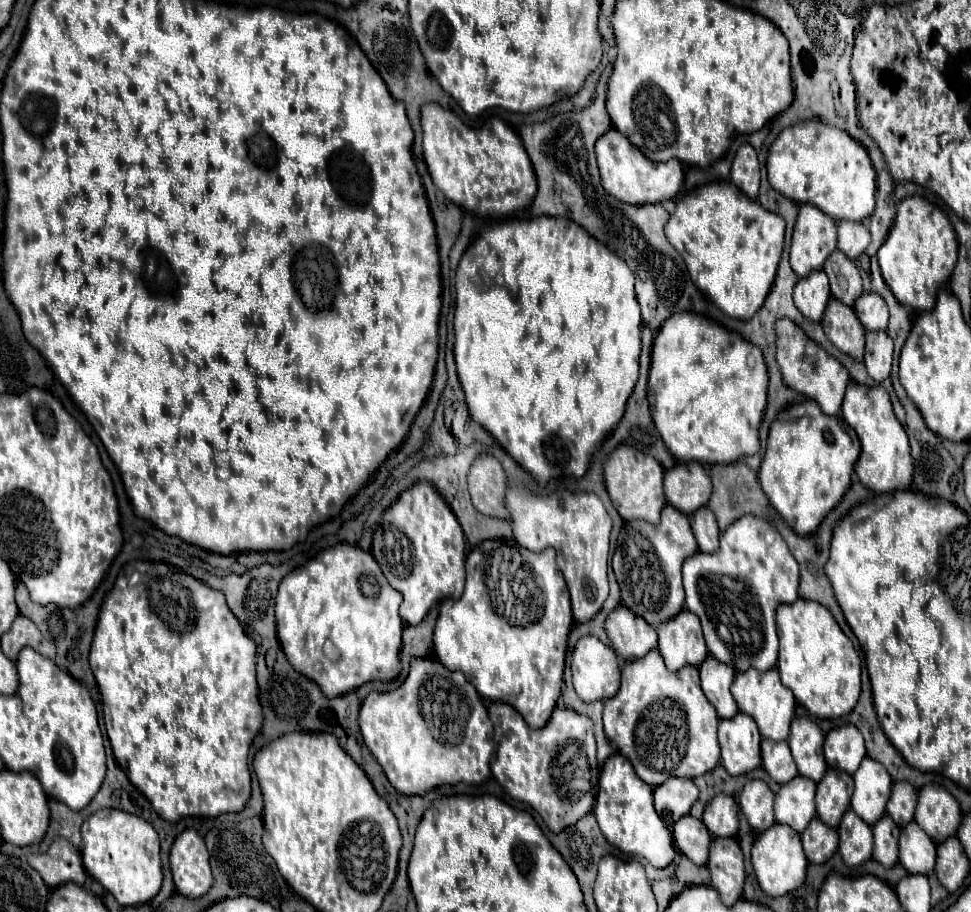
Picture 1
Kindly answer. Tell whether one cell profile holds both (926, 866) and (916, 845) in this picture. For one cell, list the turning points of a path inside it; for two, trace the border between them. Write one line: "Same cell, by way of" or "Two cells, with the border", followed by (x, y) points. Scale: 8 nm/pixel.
Same cell, by way of (921, 856)

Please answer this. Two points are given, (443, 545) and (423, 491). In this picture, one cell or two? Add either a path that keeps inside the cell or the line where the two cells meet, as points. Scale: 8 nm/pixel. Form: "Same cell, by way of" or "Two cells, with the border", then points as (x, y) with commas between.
Same cell, by way of (435, 546), (420, 499)

